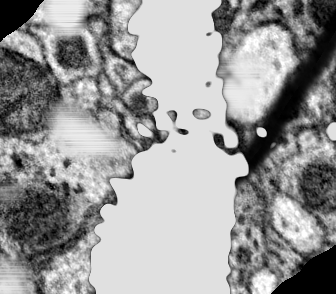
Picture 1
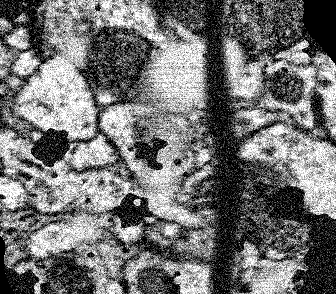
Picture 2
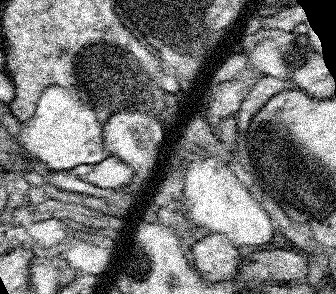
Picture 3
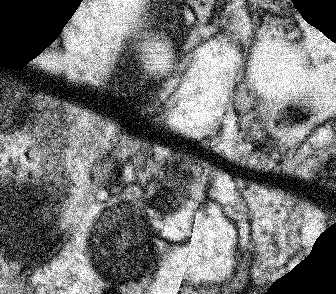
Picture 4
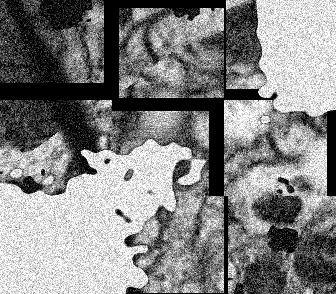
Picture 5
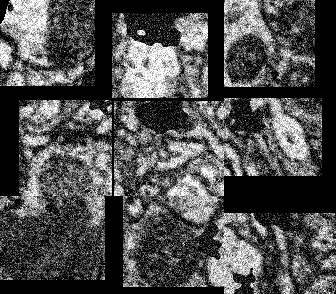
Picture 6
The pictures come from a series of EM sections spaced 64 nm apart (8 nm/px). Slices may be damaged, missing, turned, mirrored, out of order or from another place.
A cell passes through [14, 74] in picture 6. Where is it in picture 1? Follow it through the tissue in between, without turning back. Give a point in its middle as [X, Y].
[82, 95]

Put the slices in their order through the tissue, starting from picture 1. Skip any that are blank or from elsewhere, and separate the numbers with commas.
1, 2, 4, 5, 3, 6

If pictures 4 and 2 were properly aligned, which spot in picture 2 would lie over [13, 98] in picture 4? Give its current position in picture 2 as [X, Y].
[258, 30]

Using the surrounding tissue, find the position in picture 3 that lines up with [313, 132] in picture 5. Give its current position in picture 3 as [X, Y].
[229, 275]

